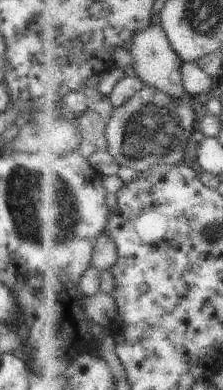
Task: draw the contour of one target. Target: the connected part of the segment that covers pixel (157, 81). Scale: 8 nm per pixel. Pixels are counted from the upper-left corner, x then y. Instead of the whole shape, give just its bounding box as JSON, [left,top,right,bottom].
[131,19,190,102]

